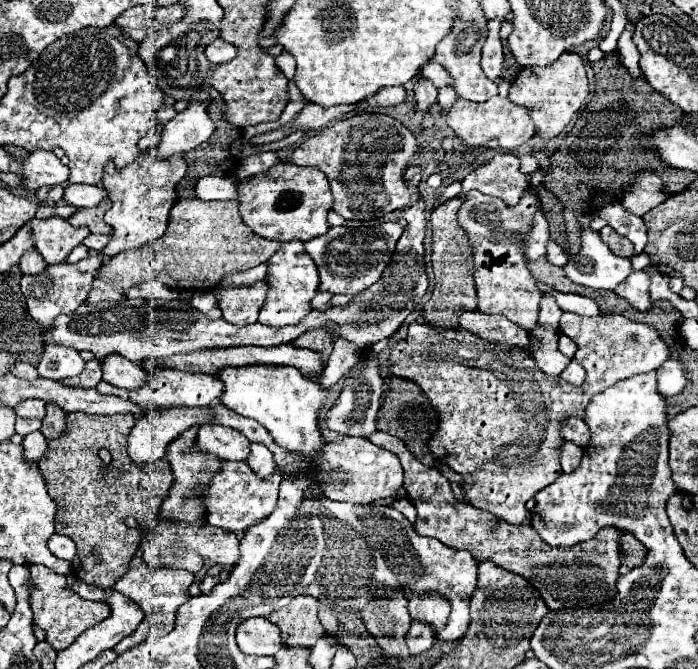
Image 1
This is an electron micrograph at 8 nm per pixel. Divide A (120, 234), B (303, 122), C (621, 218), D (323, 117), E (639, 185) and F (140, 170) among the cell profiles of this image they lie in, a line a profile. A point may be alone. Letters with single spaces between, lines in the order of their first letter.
A F
B D
C
E

